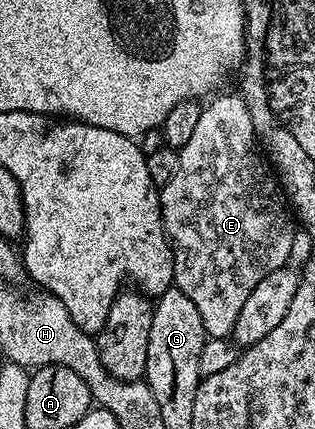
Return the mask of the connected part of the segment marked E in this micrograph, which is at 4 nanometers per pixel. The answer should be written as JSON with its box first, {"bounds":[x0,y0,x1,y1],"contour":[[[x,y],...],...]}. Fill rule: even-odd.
{"bounds":[159,95,297,337],"contour":[[[239,95],[216,97],[212,98],[214,101],[210,105],[206,104],[202,108],[195,132],[192,133],[188,143],[179,150],[179,171],[175,171],[175,175],[171,175],[171,179],[166,185],[160,186],[159,192],[165,233],[169,236],[170,245],[173,246],[173,285],[183,291],[187,295],[187,299],[191,299],[191,303],[195,303],[199,315],[203,315],[203,327],[209,337],[229,337],[235,327],[235,319],[239,319],[239,311],[243,307],[243,303],[247,303],[247,295],[251,295],[251,291],[255,291],[255,287],[259,287],[261,280],[267,275],[271,275],[271,271],[284,269],[289,265],[292,239],[295,238],[297,229],[294,214],[279,188],[278,178],[275,176],[274,170],[267,164],[266,158],[259,148],[257,135],[253,132],[251,115],[247,111],[247,103]]]}

